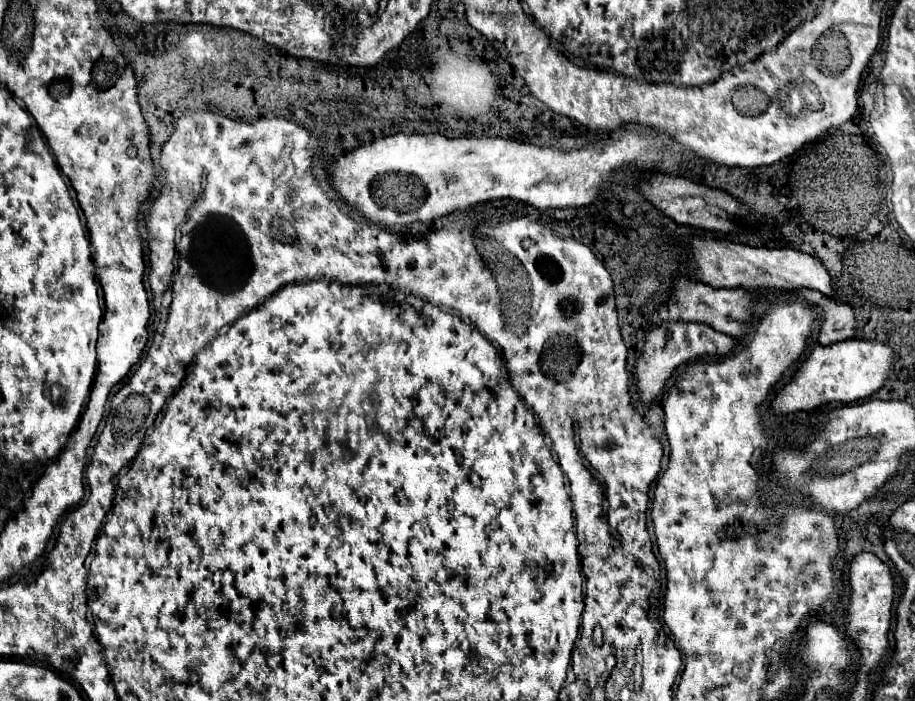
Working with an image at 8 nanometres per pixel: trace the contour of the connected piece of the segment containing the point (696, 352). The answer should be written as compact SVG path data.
M662 322L660 326L652 326L646 332L644 352L636 360L636 386L640 392L640 400L648 404L648 396L654 398L662 394L662 384L666 382L672 372L688 364L692 360L698 360L702 356L726 356L738 346L738 340L732 336L726 336L722 332L712 330L706 324L688 324L688 322Z

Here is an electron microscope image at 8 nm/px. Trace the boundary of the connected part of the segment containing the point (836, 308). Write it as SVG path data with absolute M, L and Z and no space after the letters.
M798 290L796 294L800 294L806 302L812 302L814 306L822 308L822 326L818 332L818 342L822 346L856 338L854 312L848 304L836 302L834 298L826 298L824 294L812 292L812 290Z

